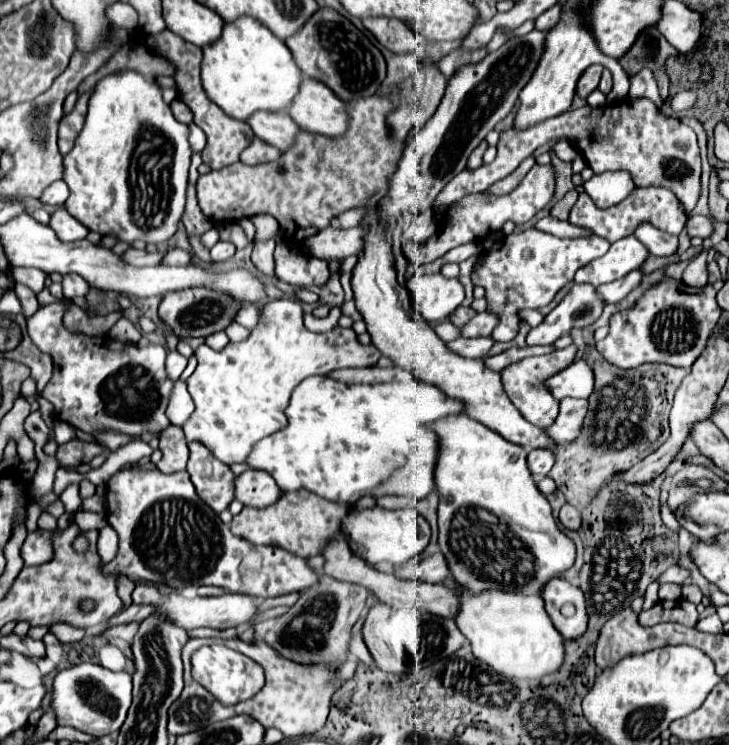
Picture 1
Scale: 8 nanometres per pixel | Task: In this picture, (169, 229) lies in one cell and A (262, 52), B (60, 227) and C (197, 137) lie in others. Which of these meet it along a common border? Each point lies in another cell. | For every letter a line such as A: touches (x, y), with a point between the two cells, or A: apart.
A: apart
B: touches (76, 218)
C: touches (189, 141)

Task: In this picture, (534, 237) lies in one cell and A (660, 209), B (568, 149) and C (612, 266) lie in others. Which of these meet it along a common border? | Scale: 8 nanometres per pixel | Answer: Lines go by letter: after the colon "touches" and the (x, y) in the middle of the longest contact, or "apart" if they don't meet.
A: touches (601, 236)
B: apart
C: touches (589, 262)

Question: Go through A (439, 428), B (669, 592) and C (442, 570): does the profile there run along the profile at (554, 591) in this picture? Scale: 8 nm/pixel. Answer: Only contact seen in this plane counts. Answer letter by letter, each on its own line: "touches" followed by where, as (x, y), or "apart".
A: touches (549, 580)
B: apart
C: apart

